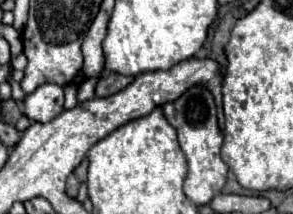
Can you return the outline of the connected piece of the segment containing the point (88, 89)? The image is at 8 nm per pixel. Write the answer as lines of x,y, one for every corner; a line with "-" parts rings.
89,78
89,80
81,82
81,86
79,86
79,102
85,102
85,100
93,98
95,84
97,84
97,78

